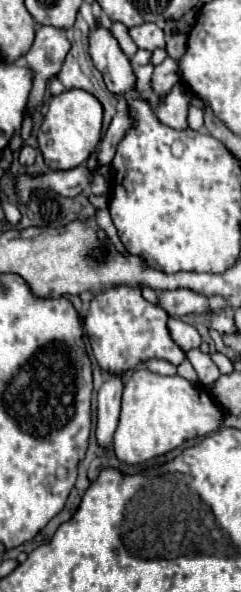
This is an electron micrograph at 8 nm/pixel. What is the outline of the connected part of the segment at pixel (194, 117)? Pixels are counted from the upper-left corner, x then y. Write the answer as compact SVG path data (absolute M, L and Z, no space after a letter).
M191 105L188 110L187 122L191 130L201 130L204 126L204 113L202 109Z

